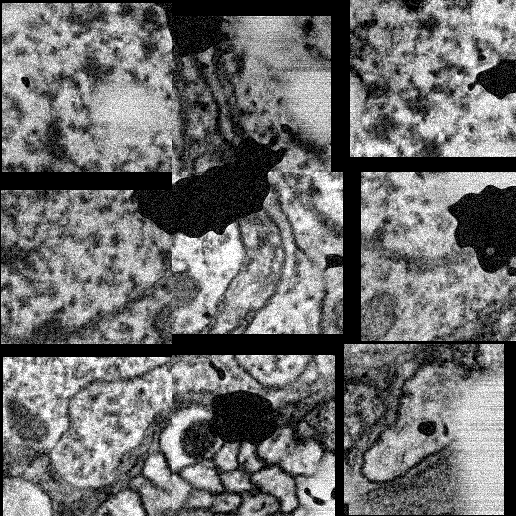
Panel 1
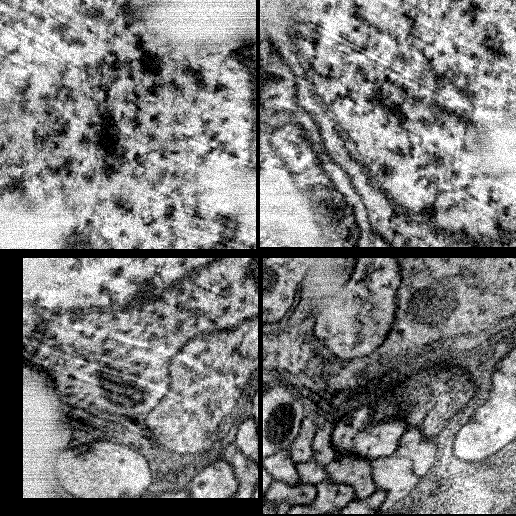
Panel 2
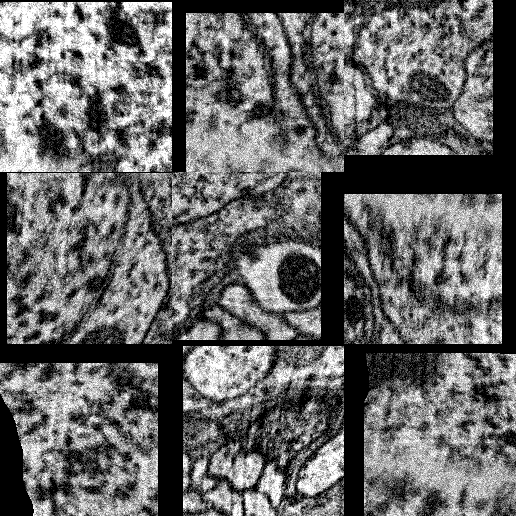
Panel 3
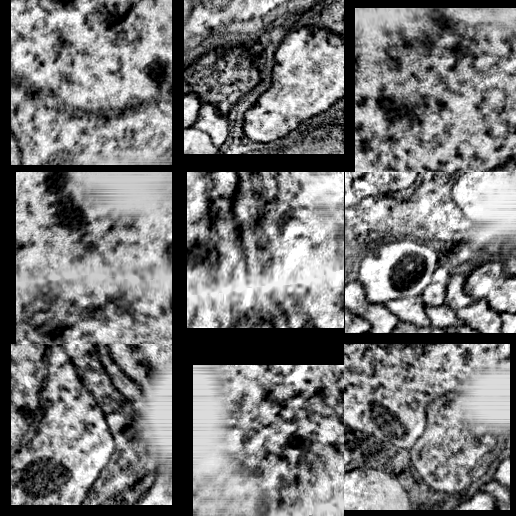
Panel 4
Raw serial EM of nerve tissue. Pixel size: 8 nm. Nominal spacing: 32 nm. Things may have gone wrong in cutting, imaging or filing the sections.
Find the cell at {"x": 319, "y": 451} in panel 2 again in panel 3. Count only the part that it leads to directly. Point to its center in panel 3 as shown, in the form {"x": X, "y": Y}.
{"x": 202, "y": 483}

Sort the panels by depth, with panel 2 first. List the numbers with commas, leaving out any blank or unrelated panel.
2, 1, 4, 3

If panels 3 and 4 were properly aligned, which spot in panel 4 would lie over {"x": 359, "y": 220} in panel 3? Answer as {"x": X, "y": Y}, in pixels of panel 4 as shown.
{"x": 135, "y": 368}

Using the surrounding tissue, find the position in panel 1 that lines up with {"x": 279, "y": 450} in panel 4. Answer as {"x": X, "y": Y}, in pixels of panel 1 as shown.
{"x": 74, "y": 75}

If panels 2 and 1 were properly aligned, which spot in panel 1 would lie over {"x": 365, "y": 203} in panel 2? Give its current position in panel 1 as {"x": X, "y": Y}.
{"x": 288, "y": 223}

